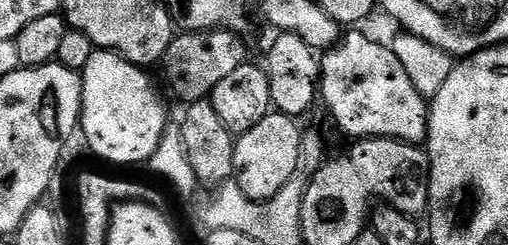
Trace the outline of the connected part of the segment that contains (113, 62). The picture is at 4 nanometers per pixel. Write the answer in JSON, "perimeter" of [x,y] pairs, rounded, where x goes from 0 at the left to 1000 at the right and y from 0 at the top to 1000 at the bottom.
{"perimeter":[[[191,200],[159,298],[157,539],[183,629],[220,669],[287,669],[331,510],[323,424],[285,282],[211,200]]]}

